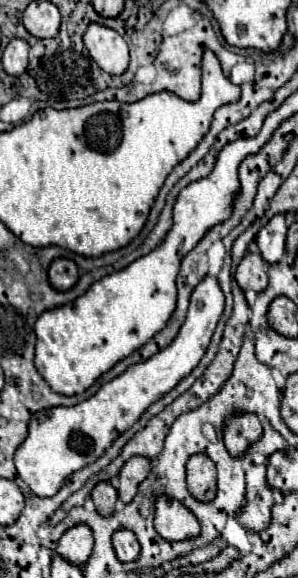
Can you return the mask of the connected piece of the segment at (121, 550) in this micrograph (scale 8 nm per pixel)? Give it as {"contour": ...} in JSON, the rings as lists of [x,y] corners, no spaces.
{"contour":[[[119,528],[113,534],[113,548],[115,548],[115,554],[121,562],[135,560],[139,556],[139,550],[141,550],[139,542],[137,542],[137,536],[127,528]]]}

